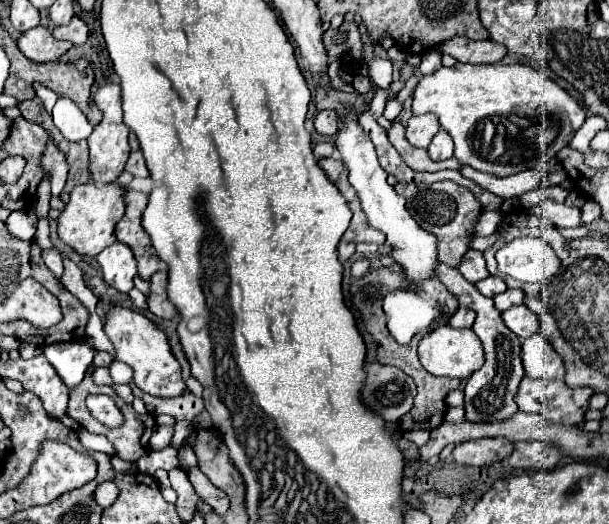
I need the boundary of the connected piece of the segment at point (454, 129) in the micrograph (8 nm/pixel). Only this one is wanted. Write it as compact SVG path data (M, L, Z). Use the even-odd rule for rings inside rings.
M457 63L451 67L441 67L437 73L421 77L413 91L413 115L433 113L439 117L441 127L453 137L455 143L455 159L461 165L471 165L479 171L505 177L503 171L507 163L507 153L499 153L493 147L481 147L473 141L477 123L487 117L501 117L516 114L519 117L535 119L539 115L553 115L557 117L557 137L553 141L555 153L563 149L573 133L585 121L585 109L579 105L575 97L571 97L565 89L553 83L549 77L543 77L529 65L471 65L471 63Z

